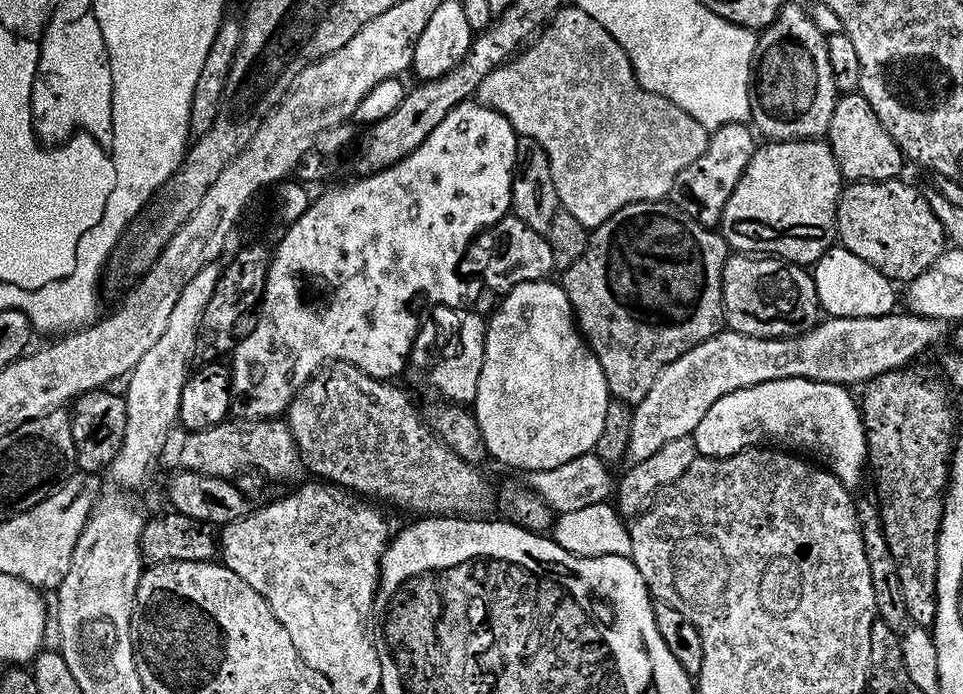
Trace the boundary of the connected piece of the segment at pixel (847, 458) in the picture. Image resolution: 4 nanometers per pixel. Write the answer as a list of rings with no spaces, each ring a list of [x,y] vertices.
[[[790,377],[788,380],[762,382],[750,389],[738,390],[722,398],[710,414],[706,414],[697,427],[694,439],[696,451],[701,457],[724,460],[728,456],[737,456],[739,452],[759,449],[761,446],[775,446],[780,450],[799,450],[801,453],[813,452],[817,461],[823,462],[833,476],[849,490],[856,490],[866,480],[868,464],[868,434],[864,429],[864,418],[857,397],[852,397],[843,384],[824,384],[822,381],[804,380]]]

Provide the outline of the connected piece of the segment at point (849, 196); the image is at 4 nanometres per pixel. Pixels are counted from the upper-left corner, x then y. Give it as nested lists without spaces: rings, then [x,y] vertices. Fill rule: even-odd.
[[[899,179],[849,183],[840,197],[836,231],[843,248],[877,268],[883,276],[893,282],[911,282],[941,263],[946,252],[946,237],[943,224],[935,217],[925,193],[900,183]]]

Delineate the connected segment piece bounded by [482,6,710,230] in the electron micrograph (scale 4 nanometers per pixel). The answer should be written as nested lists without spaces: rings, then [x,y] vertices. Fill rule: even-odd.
[[[579,7],[567,8],[556,13],[546,34],[541,35],[534,46],[529,47],[523,54],[517,55],[511,62],[501,64],[492,72],[483,89],[482,100],[495,112],[501,112],[521,137],[537,140],[544,147],[544,155],[548,157],[552,167],[552,177],[554,186],[558,190],[561,209],[574,214],[574,218],[578,218],[578,222],[582,222],[584,228],[595,230],[601,228],[606,222],[610,222],[614,218],[614,214],[618,214],[622,210],[632,208],[636,204],[656,206],[659,205],[656,204],[659,200],[666,199],[670,194],[673,195],[676,180],[682,174],[682,170],[690,167],[705,152],[710,136],[704,127],[684,109],[676,107],[669,100],[663,100],[661,96],[648,92],[636,83],[636,74],[632,70],[632,63],[629,62],[628,55],[621,50],[615,38],[594,17],[581,12]]]

